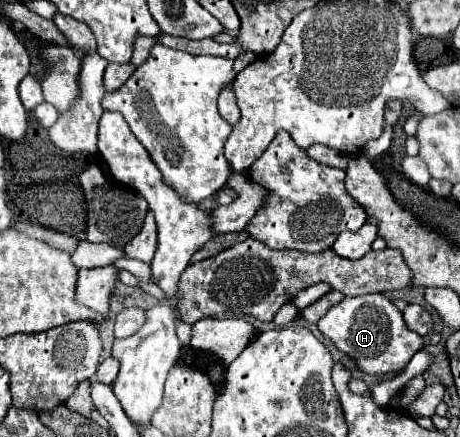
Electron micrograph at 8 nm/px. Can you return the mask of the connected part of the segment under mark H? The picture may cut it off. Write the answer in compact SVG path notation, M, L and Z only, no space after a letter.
M364 294L364 296L344 296L340 304L334 304L322 320L318 320L318 330L332 340L338 350L352 356L356 366L372 376L386 374L404 368L410 358L424 346L420 334L412 332L404 320L402 312L384 294Z

